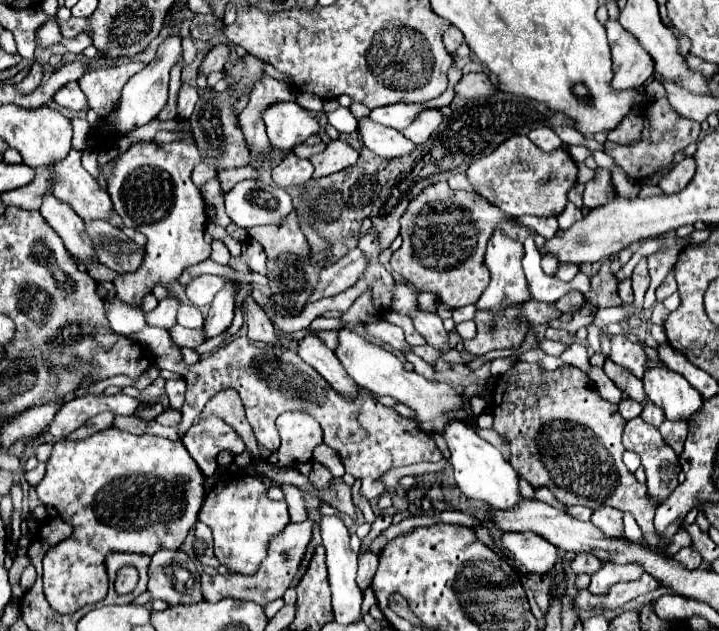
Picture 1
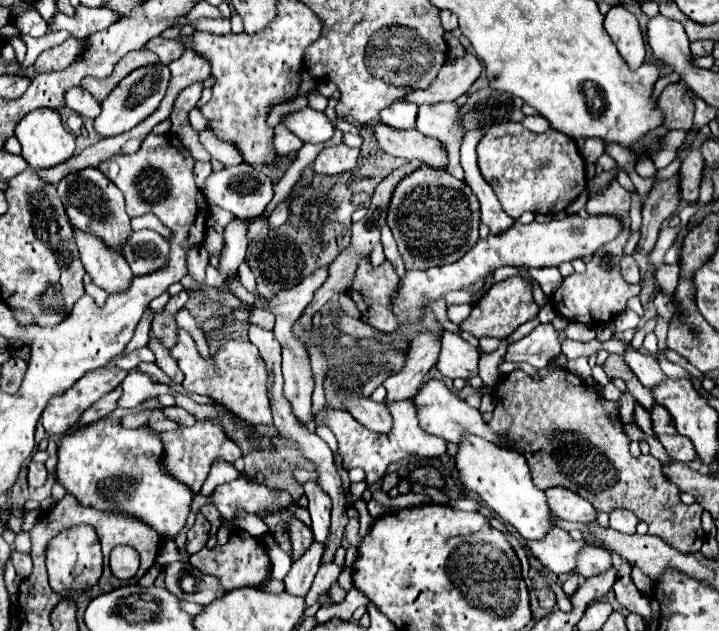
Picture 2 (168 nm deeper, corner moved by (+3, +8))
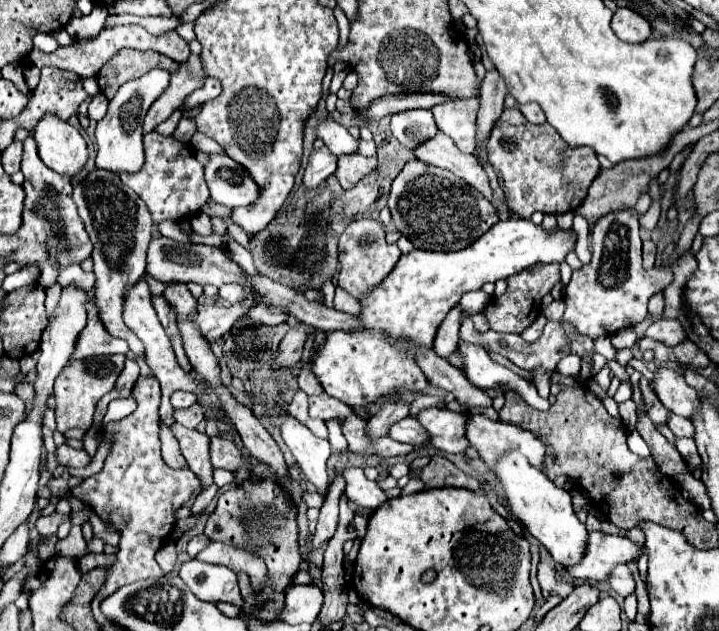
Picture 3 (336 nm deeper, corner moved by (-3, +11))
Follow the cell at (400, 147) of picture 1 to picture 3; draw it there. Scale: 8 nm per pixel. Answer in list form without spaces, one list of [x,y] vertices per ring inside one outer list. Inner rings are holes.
[[[438,131],[430,141],[424,141],[418,145],[418,149],[412,149],[414,157],[420,161],[426,161],[428,165],[442,167],[452,171],[456,177],[470,183],[474,189],[478,189],[488,201],[492,199],[492,189],[486,171],[480,167],[476,155],[464,155],[458,151],[454,141],[446,137],[442,131]]]

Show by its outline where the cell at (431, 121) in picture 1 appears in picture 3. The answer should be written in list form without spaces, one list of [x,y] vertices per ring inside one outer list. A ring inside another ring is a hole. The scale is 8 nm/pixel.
[[[454,99],[432,107],[434,121],[442,133],[448,133],[462,153],[476,150],[476,113],[478,99]]]

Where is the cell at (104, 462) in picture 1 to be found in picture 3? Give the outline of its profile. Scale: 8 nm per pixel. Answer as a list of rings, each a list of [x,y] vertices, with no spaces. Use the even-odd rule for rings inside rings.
[[[68,445],[56,447],[56,457],[58,463],[64,467],[88,467],[92,461],[92,457],[84,449],[74,449]]]

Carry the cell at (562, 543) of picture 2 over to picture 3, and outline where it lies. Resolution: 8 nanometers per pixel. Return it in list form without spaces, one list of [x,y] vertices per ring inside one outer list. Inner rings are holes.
[[[592,531],[586,541],[586,557],[578,561],[578,565],[570,565],[570,575],[576,579],[604,581],[608,573],[626,561],[636,561],[642,555],[642,547],[632,543],[628,537],[606,535]]]

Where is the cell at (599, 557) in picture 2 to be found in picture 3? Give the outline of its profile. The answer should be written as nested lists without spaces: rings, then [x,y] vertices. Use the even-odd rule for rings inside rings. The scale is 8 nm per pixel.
[[[618,565],[618,569],[614,569],[614,573],[610,573],[610,581],[608,585],[622,597],[628,597],[634,591],[634,577],[630,573],[630,569],[626,565]]]

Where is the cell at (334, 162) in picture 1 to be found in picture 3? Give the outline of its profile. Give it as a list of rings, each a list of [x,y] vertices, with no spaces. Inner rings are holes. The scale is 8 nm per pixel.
[[[350,153],[338,157],[338,169],[336,177],[342,189],[352,189],[366,173],[376,169],[376,157],[364,157],[360,153]]]

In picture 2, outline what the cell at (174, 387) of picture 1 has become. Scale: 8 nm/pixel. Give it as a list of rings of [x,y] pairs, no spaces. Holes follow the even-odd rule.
[[[150,336],[150,342],[148,342],[148,348],[154,352],[154,356],[156,356],[156,366],[162,370],[162,372],[166,372],[174,382],[182,382],[184,380],[184,374],[180,372],[180,368],[178,368],[178,364],[176,364],[176,360],[170,356],[170,350],[168,348],[164,348],[154,336]]]

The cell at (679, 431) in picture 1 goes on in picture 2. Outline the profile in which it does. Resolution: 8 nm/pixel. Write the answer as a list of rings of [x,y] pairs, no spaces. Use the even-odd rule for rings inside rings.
[[[658,436],[662,446],[666,448],[668,456],[674,460],[680,460],[684,464],[696,460],[696,452],[692,448],[692,442],[686,436]]]

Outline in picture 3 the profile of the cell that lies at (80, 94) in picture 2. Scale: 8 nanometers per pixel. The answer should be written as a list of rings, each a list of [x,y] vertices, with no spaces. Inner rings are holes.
[[[98,93],[96,97],[92,97],[92,101],[88,105],[88,117],[92,121],[100,121],[106,115],[106,109],[108,109],[108,99],[102,93]]]

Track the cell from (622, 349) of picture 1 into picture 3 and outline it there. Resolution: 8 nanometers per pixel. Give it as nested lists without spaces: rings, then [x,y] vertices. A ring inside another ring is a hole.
[[[658,367],[654,373],[654,391],[664,407],[676,415],[688,417],[698,405],[698,391],[690,387],[684,377],[670,367]]]

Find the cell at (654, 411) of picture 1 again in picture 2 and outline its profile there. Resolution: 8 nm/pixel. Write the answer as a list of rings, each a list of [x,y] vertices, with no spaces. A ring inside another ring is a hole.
[[[656,404],[654,408],[652,408],[652,426],[654,426],[654,432],[660,436],[660,434],[678,434],[676,432],[676,426],[672,424],[672,418],[670,418],[670,412],[664,408],[664,406],[660,406],[660,404]]]

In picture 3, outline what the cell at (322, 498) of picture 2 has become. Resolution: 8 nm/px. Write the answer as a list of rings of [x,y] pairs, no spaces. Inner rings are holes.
[[[286,419],[280,427],[282,439],[292,451],[298,467],[304,473],[304,479],[316,489],[318,495],[326,499],[330,489],[330,477],[326,469],[326,461],[330,457],[330,443],[326,439],[316,437],[304,423],[298,419]]]

